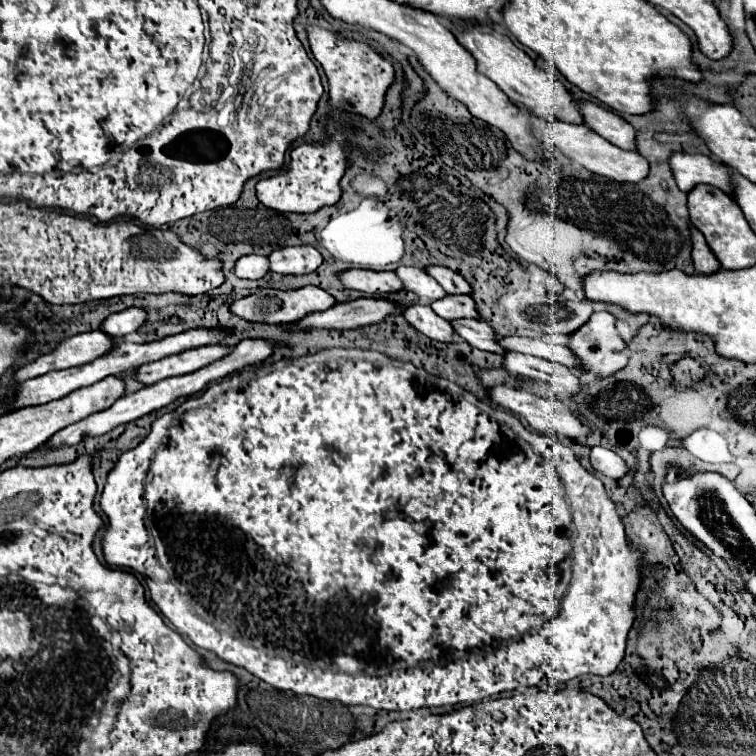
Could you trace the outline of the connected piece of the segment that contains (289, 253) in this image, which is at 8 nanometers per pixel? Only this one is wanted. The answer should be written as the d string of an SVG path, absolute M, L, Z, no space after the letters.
M311 245L301 247L283 247L269 255L271 271L279 275L307 275L317 271L323 263L321 253Z

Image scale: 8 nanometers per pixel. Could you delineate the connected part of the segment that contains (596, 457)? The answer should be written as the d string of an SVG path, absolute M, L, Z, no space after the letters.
M603 447L591 449L591 465L593 469L597 469L599 473L611 479L621 479L623 475L629 473L627 463L617 453L613 453L611 449L603 449Z

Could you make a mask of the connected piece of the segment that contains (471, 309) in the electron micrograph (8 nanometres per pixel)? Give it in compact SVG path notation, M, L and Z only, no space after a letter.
M447 295L445 299L433 301L431 307L445 321L455 321L455 319L481 319L479 313L477 313L475 301L471 297L467 297L467 295Z

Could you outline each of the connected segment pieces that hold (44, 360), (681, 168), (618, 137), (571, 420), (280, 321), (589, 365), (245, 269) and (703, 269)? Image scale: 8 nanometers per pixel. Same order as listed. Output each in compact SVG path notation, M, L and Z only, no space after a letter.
M99 329L91 331L91 333L81 333L81 335L61 341L53 351L37 357L33 363L19 367L13 377L17 383L21 383L27 379L45 375L47 371L85 365L85 363L95 361L99 355L109 353L113 345L115 345L115 341L109 339L109 335L105 335Z
M675 153L671 157L671 169L679 189L685 193L689 193L697 185L711 185L723 189L727 195L733 195L731 171L717 159L701 153Z
M577 101L579 107L581 107L581 113L583 117L587 119L587 127L593 129L595 133L599 133L601 137L607 137L613 145L621 147L621 149L635 149L635 129L617 113L601 107L601 105L595 105L595 103L589 103L589 101Z
M497 385L489 391L491 395L491 401L493 403L499 403L503 405L505 409L509 409L511 413L515 415L521 415L535 431L553 431L557 435L565 435L573 441L583 441L585 437L589 437L593 433L593 429L589 425L583 425L575 415L573 411L569 409L569 405L565 405L563 401L559 399L545 399L545 397L537 397L529 391L523 391L523 389L513 389L513 387L505 387L505 385Z
M303 287L303 289L297 289L297 291L275 291L275 289L263 289L259 293L253 293L249 297L243 297L239 299L237 303L231 305L231 313L245 319L245 321L251 321L251 323L267 323L267 325L289 325L289 323L297 323L299 319L303 319L305 315L309 313L315 313L315 311L327 311L335 305L335 299L319 289L319 287Z
M603 309L595 311L591 315L591 319L579 331L569 335L567 345L583 361L583 371L593 373L595 377L609 377L615 371L623 369L627 365L627 361L629 361L627 343L623 341L623 337L615 329L615 315L611 315L609 311L603 311Z
M245 255L235 265L235 275L241 279L263 279L267 271L267 257L261 255Z
M693 227L691 229L691 239L693 239L693 265L697 269L697 273L703 273L703 275L711 275L711 273L717 273L721 269L719 261L715 259L715 255L711 253L709 245L705 243L705 237Z

